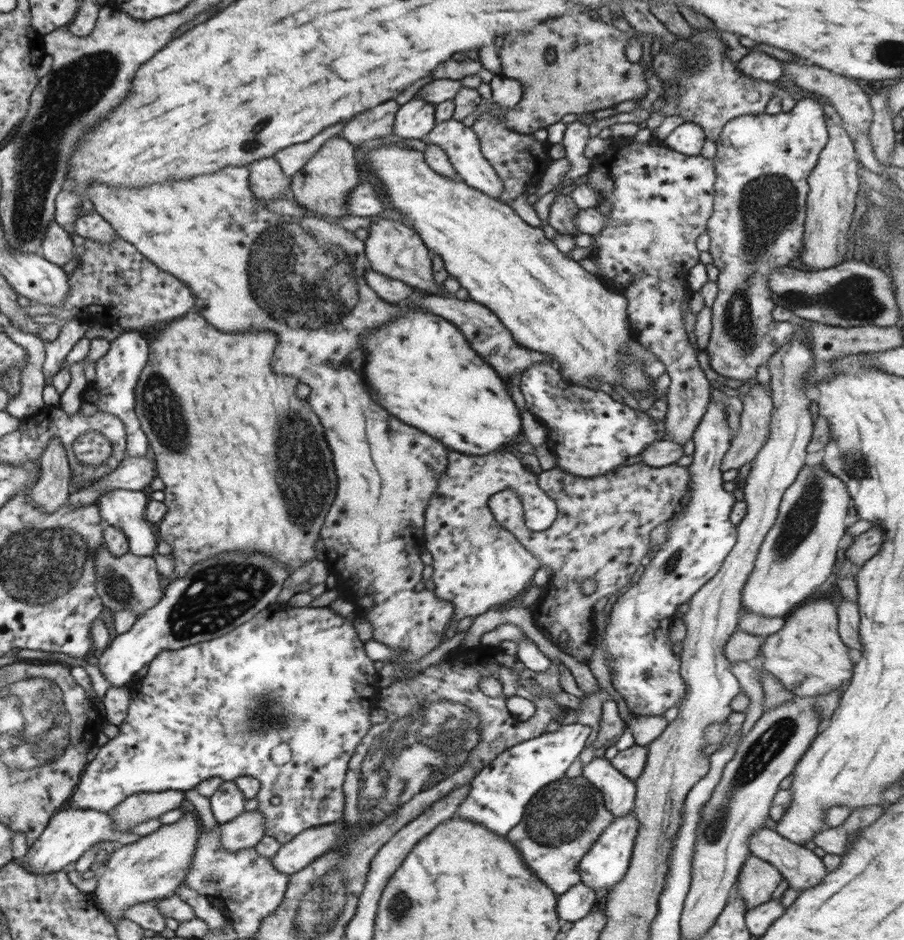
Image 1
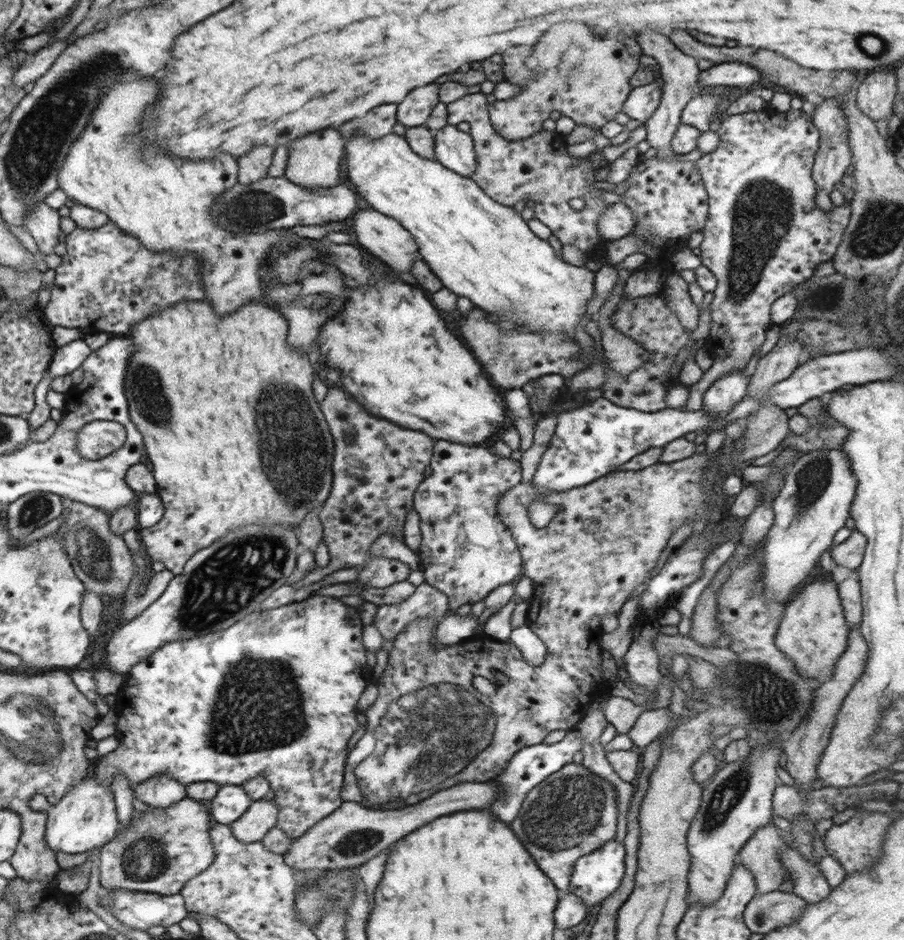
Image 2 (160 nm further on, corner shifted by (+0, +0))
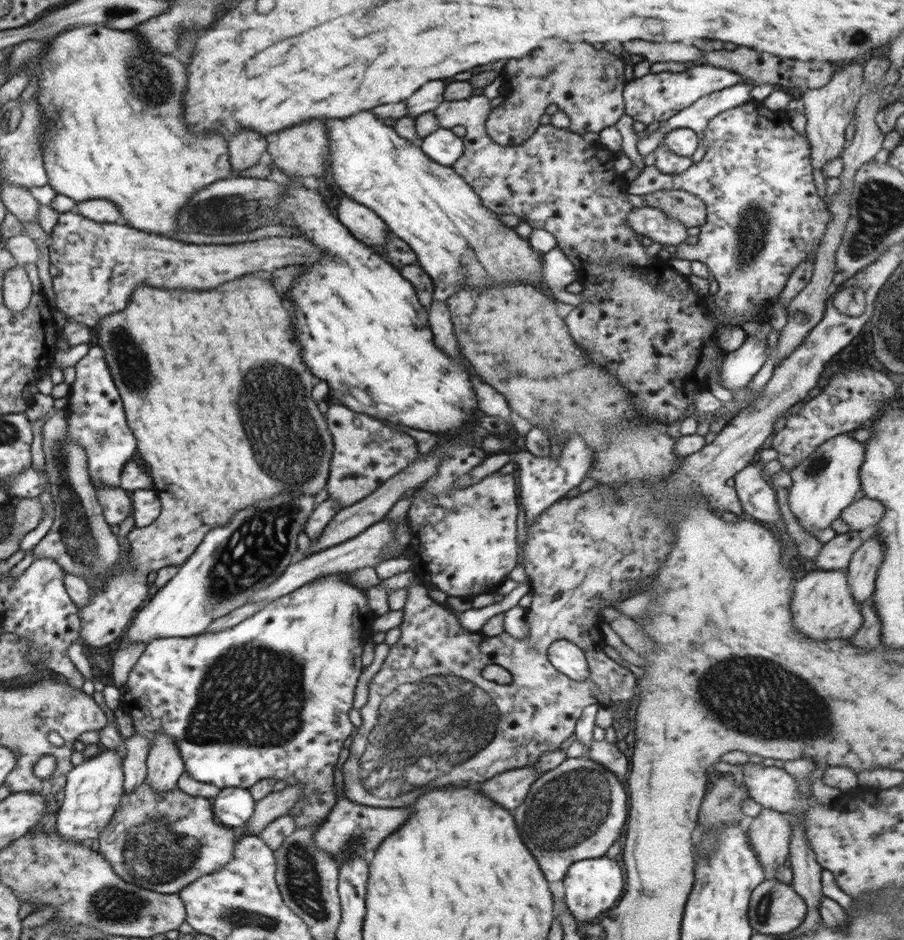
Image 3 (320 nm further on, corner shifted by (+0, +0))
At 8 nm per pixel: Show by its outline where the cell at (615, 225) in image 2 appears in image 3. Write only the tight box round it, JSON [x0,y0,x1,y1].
[626,207,689,246]

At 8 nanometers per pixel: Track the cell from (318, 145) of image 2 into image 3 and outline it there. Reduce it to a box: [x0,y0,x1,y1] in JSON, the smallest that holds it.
[264,120,330,178]

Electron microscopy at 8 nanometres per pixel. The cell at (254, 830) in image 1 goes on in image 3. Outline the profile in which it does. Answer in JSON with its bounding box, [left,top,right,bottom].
[245,785,302,836]

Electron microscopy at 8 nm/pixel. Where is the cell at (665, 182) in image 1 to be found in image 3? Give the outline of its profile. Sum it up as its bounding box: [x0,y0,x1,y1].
[642,188,707,228]

